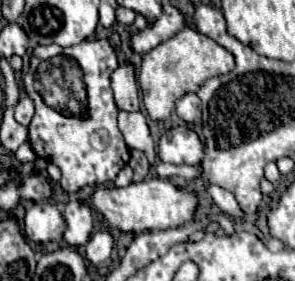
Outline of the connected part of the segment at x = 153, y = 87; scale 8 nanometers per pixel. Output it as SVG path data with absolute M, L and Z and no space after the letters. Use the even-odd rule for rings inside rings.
M184 27L174 37L170 37L168 41L160 43L158 47L142 55L142 65L138 71L138 85L142 89L142 101L146 105L148 115L154 121L168 119L174 109L174 101L176 97L180 97L180 93L198 91L198 87L208 77L230 73L232 65L234 65L232 55L226 49L216 45L210 37L204 37L190 27Z

